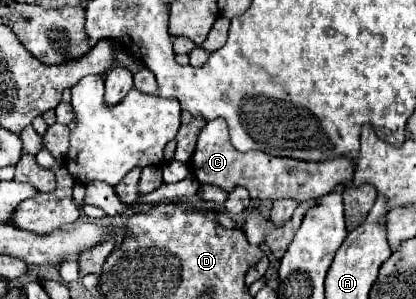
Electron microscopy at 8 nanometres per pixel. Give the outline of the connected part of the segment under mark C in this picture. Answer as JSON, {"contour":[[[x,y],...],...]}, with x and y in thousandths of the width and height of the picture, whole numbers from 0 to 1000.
{"contour":[[[536,395],[498,408],[478,441],[459,528],[459,569],[483,615],[517,615],[546,642],[565,622],[589,622],[603,662],[704,662],[714,676],[776,662],[786,642],[800,642],[810,622],[839,622],[849,602],[849,535],[839,522],[805,522],[776,542],[733,542],[709,528],[666,528],[627,502],[603,502],[589,515],[570,508],[550,468]]]}

